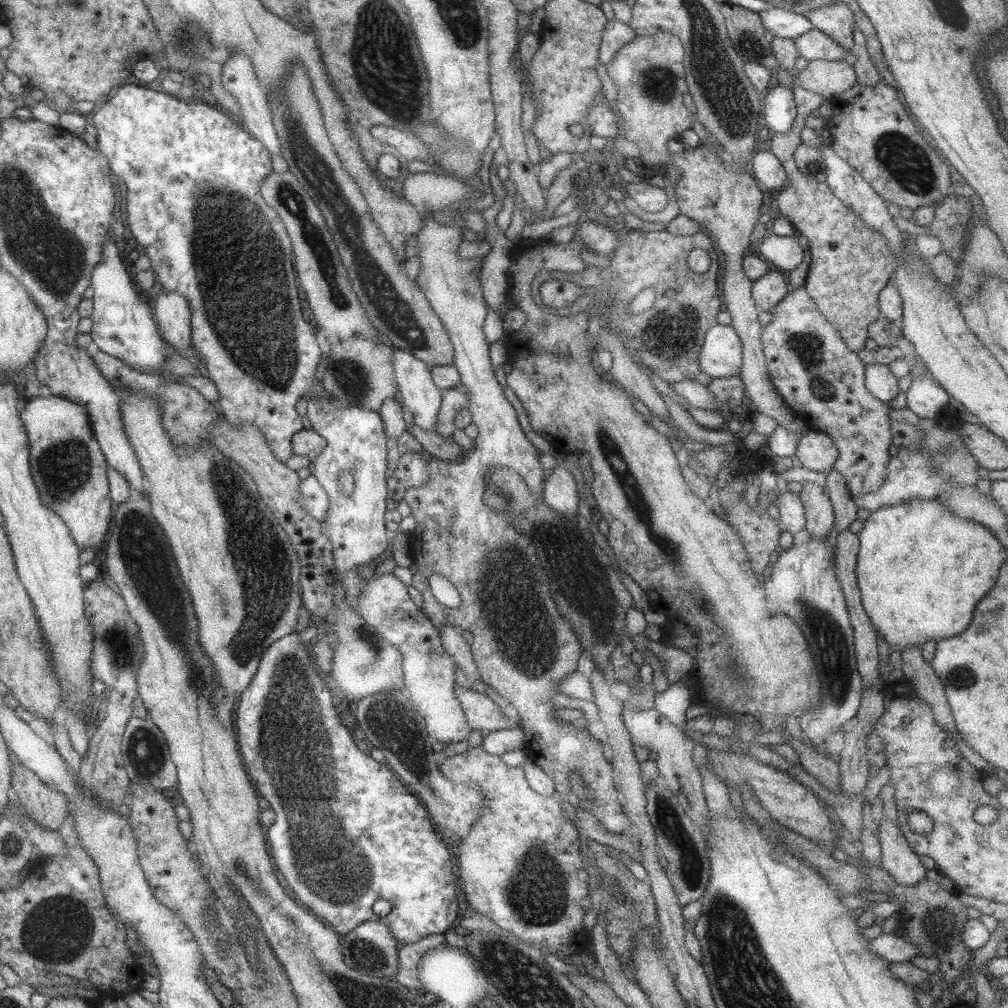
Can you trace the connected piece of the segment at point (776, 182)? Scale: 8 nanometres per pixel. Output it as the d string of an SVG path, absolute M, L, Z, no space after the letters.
M754 151L751 170L753 170L752 177L759 180L758 182L763 184L765 188L780 190L788 179L777 157L769 151Z

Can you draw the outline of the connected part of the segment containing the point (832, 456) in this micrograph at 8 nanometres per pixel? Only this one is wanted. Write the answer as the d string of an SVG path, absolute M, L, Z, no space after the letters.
M808 430L800 436L793 460L800 467L816 473L832 469L837 458L838 450L832 438L824 432Z

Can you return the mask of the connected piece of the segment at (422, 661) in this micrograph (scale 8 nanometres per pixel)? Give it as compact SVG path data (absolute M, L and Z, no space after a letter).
M392 573L374 574L370 582L357 596L357 607L355 607L364 623L373 627L377 634L380 634L387 642L390 642L402 654L402 677L404 680L405 692L409 694L410 701L415 710L418 710L423 717L426 731L435 738L435 741L459 742L467 740L472 731L463 714L460 702L456 699L453 692L455 681L453 673L459 672L460 668L454 663L454 660L445 652L438 630L431 624L430 620L414 606L411 598L408 596L408 588L399 581Z

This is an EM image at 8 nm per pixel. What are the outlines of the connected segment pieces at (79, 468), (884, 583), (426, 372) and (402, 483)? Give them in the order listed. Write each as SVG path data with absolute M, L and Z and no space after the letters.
M57 396L30 398L19 418L28 437L29 469L41 504L56 514L70 530L78 550L97 550L107 534L111 520L111 500L108 493L107 464L93 436L86 408Z
M935 499L910 500L909 502L902 502L893 506L882 506L877 510L870 511L869 517L862 524L861 531L856 533L858 538L857 560L854 570L856 585L860 590L860 602L866 615L869 617L870 625L876 634L880 634L883 640L887 642L889 651L899 651L902 648L908 648L908 646L920 648L928 640L937 641L940 638L961 634L969 626L969 622L971 622L975 604L991 590L998 577L1000 566L1006 561L1006 549L999 544L999 541L984 526L953 516Z
M395 349L393 352L392 368L392 376L399 390L402 406L410 410L415 425L431 431L443 391L437 389L432 382L430 369L425 362L401 349Z
M423 451L410 452L400 456L393 473L386 480L387 500L386 510L397 508L398 502L404 498L405 491L412 486L419 486L426 482L428 454Z

